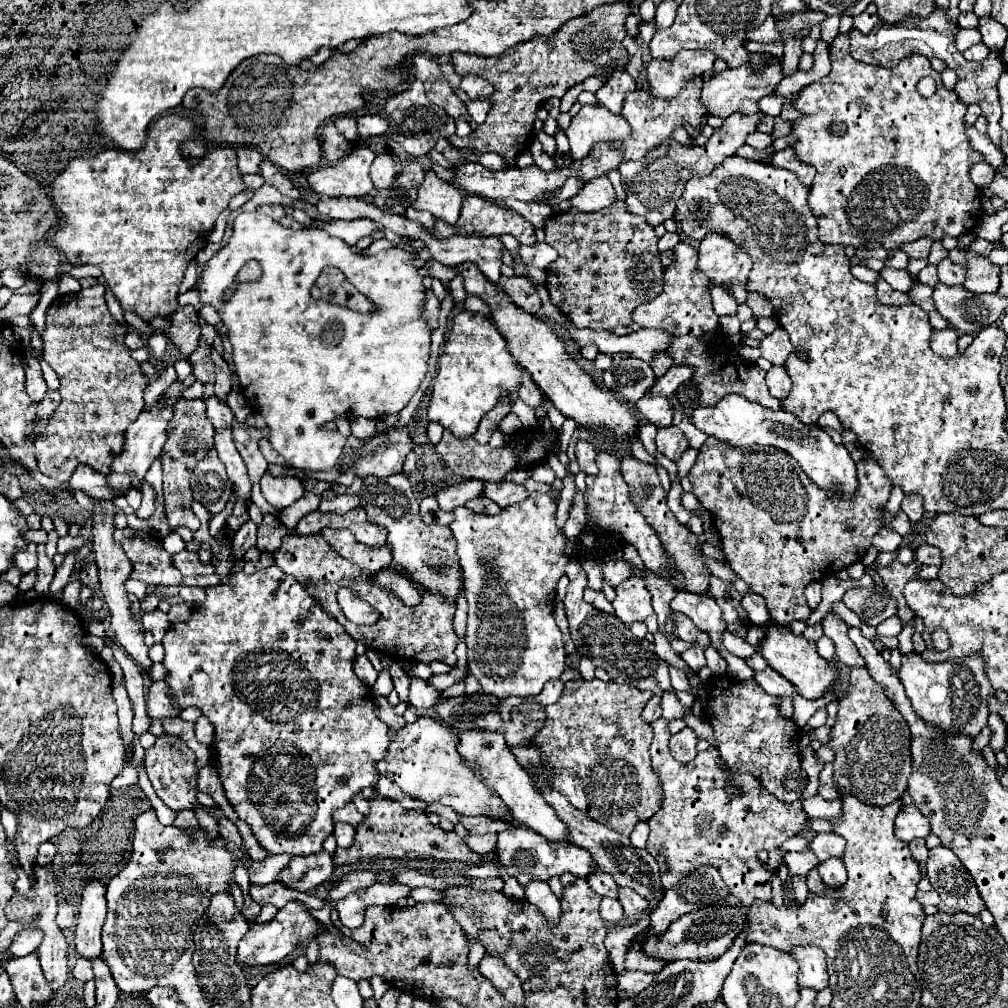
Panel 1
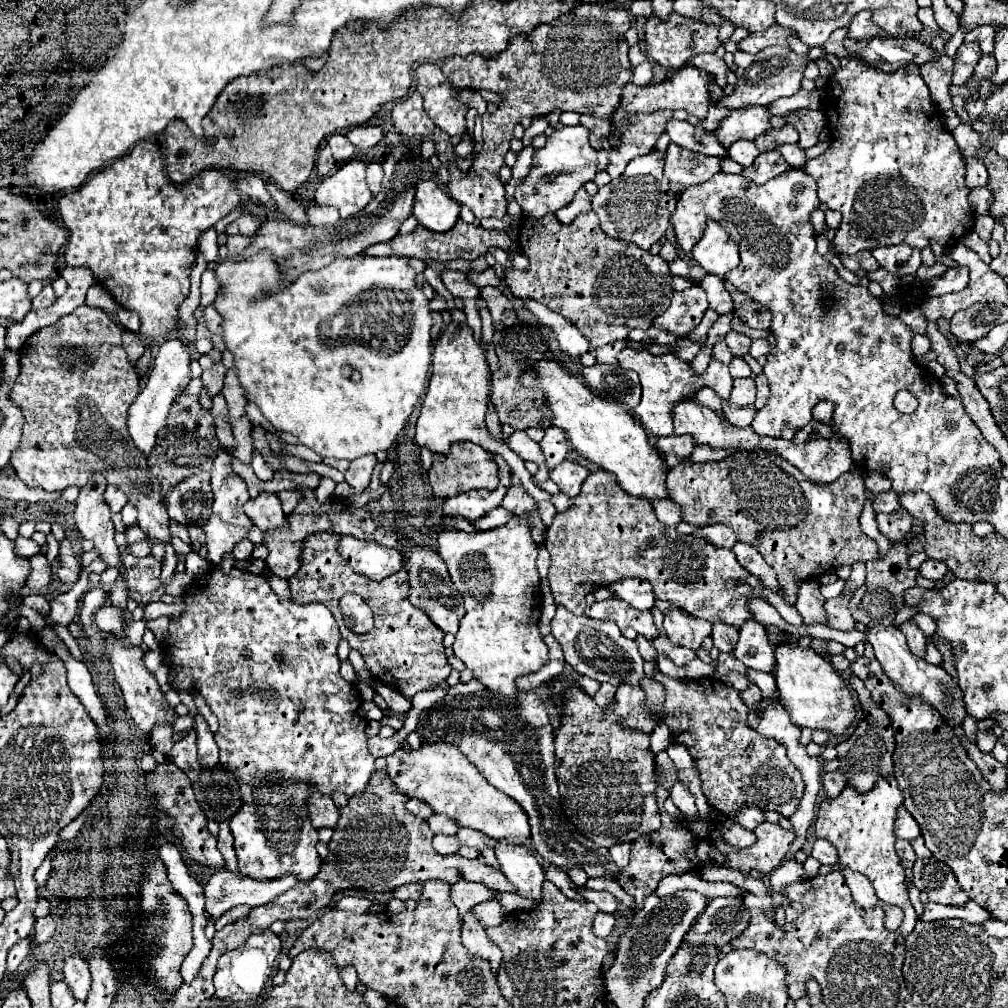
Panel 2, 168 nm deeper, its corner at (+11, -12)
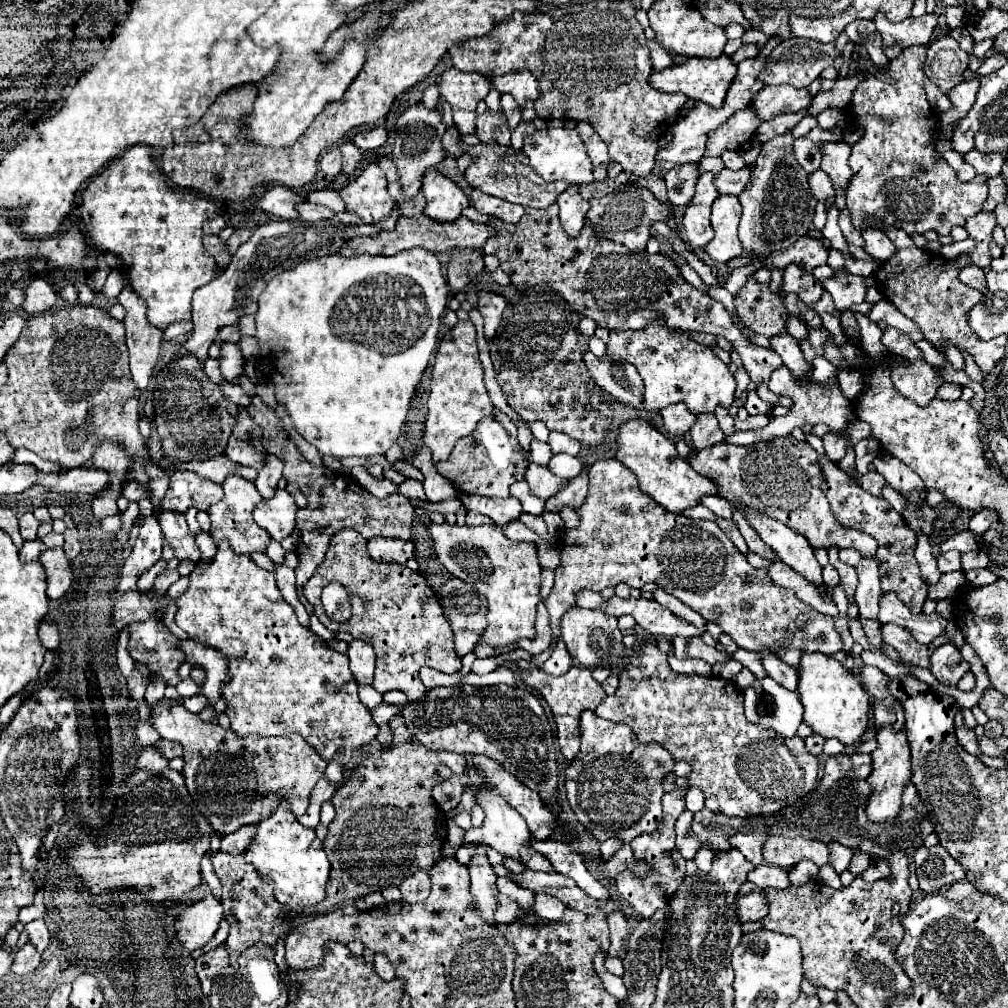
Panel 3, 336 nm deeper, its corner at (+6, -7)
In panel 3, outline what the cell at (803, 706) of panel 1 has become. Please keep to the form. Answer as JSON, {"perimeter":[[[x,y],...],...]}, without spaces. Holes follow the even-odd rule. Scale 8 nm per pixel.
{"perimeter":[[[731,659],[727,663],[717,663],[712,666],[712,674],[723,677],[724,679],[732,679],[743,668],[743,665],[738,661]]]}

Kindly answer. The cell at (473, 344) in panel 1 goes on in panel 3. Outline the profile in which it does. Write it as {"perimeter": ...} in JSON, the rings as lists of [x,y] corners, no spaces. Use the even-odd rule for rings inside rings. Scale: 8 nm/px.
{"perimeter":[[[469,320],[458,321],[439,343],[433,363],[431,395],[427,407],[429,413],[423,439],[425,445],[433,451],[435,463],[447,459],[453,451],[455,441],[473,433],[477,423],[493,413],[494,406],[483,383],[483,365],[479,361],[479,351],[475,343],[475,327]]]}

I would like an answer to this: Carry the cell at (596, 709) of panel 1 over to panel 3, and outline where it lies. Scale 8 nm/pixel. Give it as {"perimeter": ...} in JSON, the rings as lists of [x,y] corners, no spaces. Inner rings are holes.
{"perimeter":[[[593,711],[581,713],[579,727],[581,727],[581,749],[565,771],[567,801],[573,813],[577,815],[577,821],[597,841],[617,839],[621,843],[631,843],[641,833],[653,833],[663,819],[661,811],[661,797],[665,793],[663,779],[669,771],[673,771],[675,765],[673,757],[669,757],[669,751],[663,749],[659,743],[641,743],[637,737],[633,737],[633,731],[629,727],[601,721]]]}

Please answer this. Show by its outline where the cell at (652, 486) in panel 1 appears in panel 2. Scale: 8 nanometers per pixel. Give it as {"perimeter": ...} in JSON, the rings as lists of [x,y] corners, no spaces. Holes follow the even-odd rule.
{"perimeter":[[[598,470],[584,480],[584,488],[577,496],[570,500],[570,506],[566,512],[556,514],[552,526],[546,530],[546,550],[550,552],[550,574],[548,574],[548,584],[550,592],[554,596],[556,606],[564,606],[566,610],[574,614],[582,614],[586,604],[584,598],[586,594],[598,590],[598,588],[608,588],[610,584],[626,578],[642,578],[648,580],[654,588],[656,598],[668,600],[674,606],[686,610],[694,618],[702,618],[710,624],[724,622],[732,624],[734,628],[742,628],[744,622],[754,620],[752,612],[748,610],[748,604],[752,598],[760,598],[760,594],[752,596],[740,596],[736,594],[738,584],[750,584],[750,586],[760,586],[760,578],[748,574],[736,560],[736,554],[728,548],[716,548],[708,540],[700,536],[682,536],[676,528],[666,528],[654,514],[654,508],[648,500],[644,498],[634,498],[628,496],[616,482],[616,476],[610,472]]]}

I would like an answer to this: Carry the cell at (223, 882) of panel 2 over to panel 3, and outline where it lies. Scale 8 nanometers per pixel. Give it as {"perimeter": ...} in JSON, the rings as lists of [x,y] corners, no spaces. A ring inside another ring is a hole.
{"perimeter":[[[207,895],[205,899],[197,901],[183,915],[179,915],[175,923],[181,943],[189,951],[203,947],[215,935],[221,917],[221,901],[215,895]]]}

